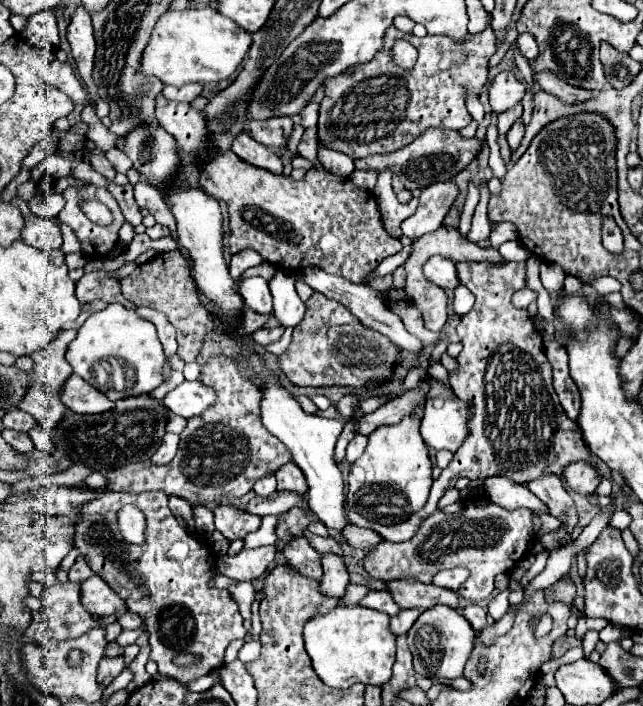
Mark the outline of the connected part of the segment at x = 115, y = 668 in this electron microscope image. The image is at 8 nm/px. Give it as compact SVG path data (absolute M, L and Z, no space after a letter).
M117 656L117 658L101 658L99 670L97 670L99 684L109 686L115 680L115 676L119 676L123 672L123 668L125 668L125 664L123 664L121 656Z

